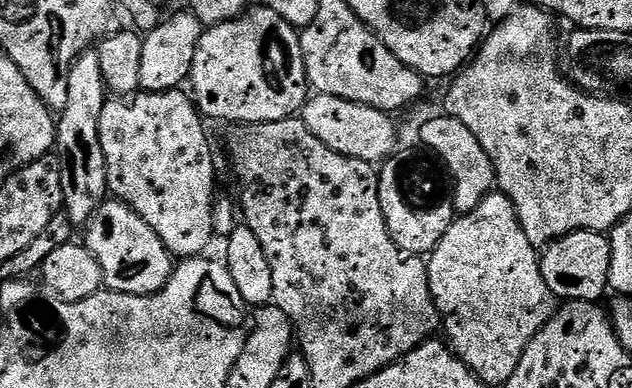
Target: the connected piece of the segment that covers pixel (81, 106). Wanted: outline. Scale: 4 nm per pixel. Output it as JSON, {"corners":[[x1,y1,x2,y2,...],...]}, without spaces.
{"corners":[[96,49,84,50,75,60,71,72,67,76,67,104,59,112,56,119,57,140,55,157,61,164,63,180,63,212,73,222,74,227,81,228,88,223,89,217,106,201,109,185,107,184,107,168,103,160,103,148,99,144,99,116,107,101,107,91,99,72,99,56]]}

